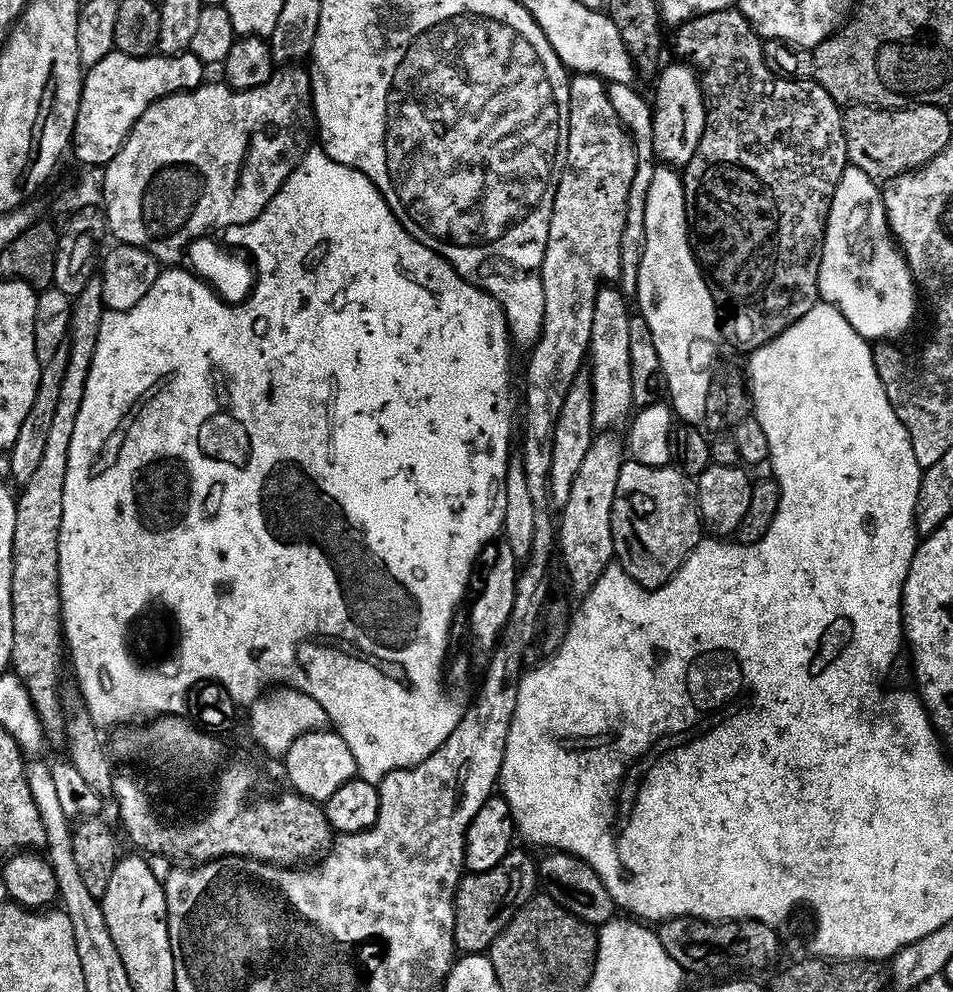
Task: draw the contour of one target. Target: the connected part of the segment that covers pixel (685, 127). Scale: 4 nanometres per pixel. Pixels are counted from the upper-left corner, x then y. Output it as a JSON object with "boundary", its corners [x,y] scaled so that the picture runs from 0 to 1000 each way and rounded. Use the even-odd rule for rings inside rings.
{"boundary":[[[718,63],[708,64],[692,74],[693,82],[688,85],[688,101],[686,100],[684,114],[686,151],[689,162],[696,163],[700,168],[717,171],[728,159],[728,155],[732,155],[732,147],[741,131],[742,111],[730,70]]]}

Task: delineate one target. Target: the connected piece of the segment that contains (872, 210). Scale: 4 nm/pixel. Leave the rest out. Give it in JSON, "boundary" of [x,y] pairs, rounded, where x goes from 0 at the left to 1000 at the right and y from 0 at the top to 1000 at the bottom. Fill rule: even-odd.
{"boundary":[[[890,168],[879,183],[869,217],[860,269],[861,303],[874,306],[907,343],[936,345],[956,329],[961,319],[961,298],[963,302],[961,284],[932,227],[920,182],[905,171]]]}

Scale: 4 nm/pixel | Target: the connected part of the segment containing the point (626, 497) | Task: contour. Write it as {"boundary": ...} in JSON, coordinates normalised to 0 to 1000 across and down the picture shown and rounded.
{"boundary":[[[657,466],[648,482],[642,533],[646,565],[655,578],[678,594],[699,592],[737,543],[731,489],[709,470],[683,472]]]}

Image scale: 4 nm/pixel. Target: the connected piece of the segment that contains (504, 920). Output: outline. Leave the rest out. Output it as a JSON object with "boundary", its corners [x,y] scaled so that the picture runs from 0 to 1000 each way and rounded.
{"boundary":[[[538,857],[518,877],[488,882],[478,898],[476,946],[487,962],[508,962],[531,938],[531,933],[555,911],[565,899],[565,871],[550,859]]]}

